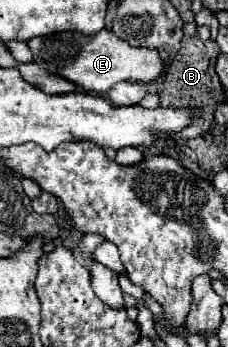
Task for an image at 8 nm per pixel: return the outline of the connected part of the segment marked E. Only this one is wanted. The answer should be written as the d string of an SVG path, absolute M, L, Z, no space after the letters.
M101 30L95 36L81 36L79 32L59 32L53 36L37 36L37 38L29 40L27 46L29 46L35 62L45 66L51 74L63 76L63 78L71 80L73 84L77 84L85 90L97 92L101 96L107 94L107 90L121 80L151 82L165 70L165 64L159 58L157 50L129 46L125 40L117 38L111 30Z

